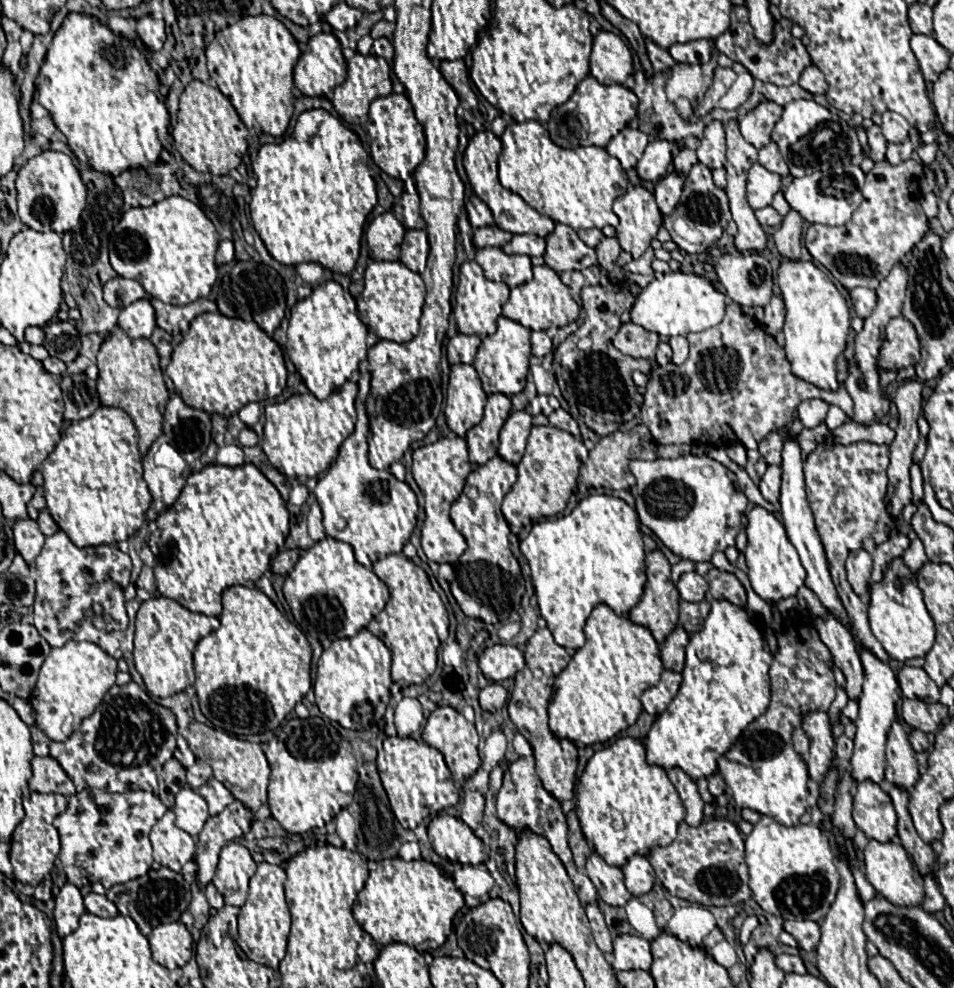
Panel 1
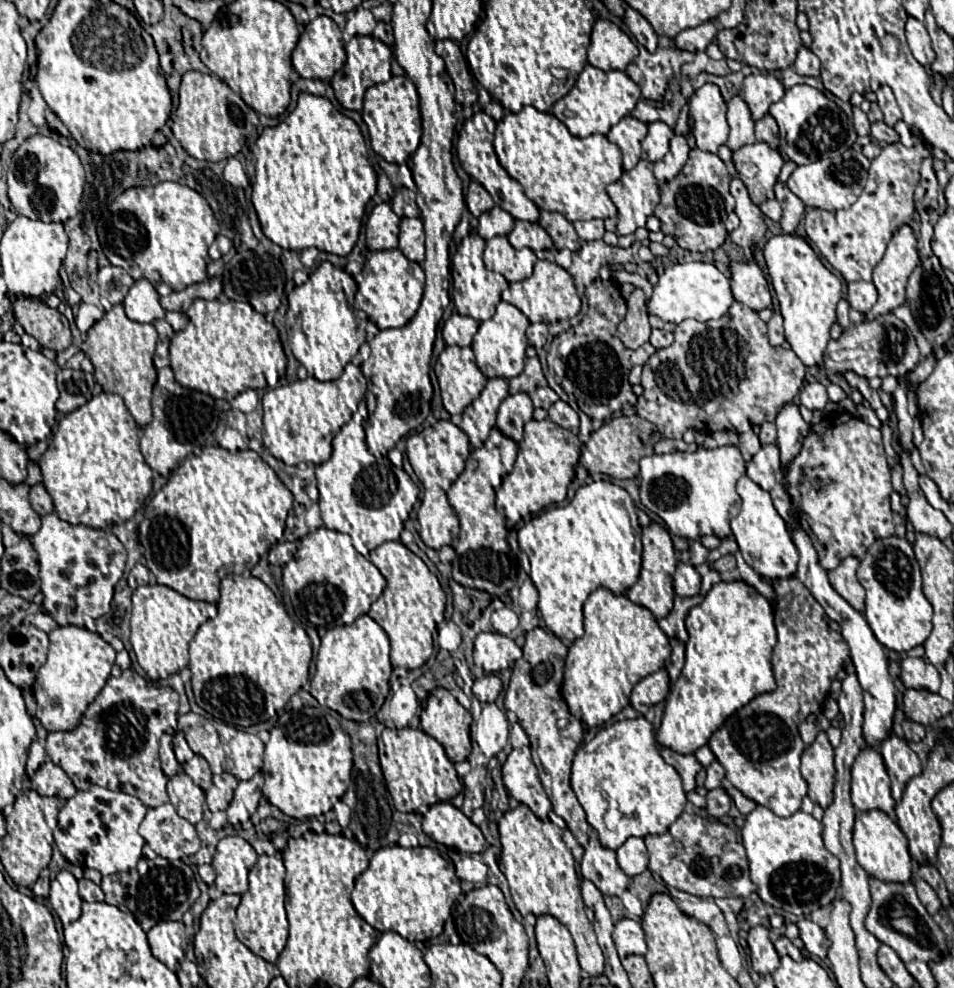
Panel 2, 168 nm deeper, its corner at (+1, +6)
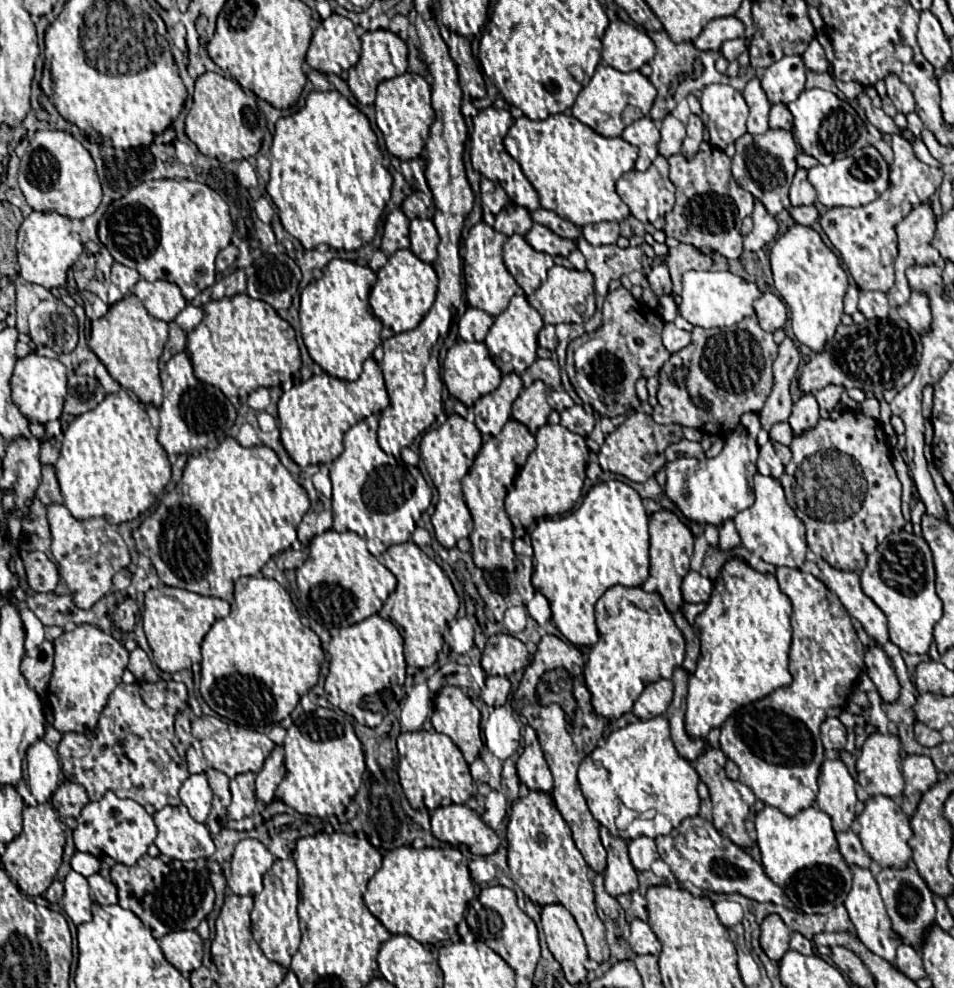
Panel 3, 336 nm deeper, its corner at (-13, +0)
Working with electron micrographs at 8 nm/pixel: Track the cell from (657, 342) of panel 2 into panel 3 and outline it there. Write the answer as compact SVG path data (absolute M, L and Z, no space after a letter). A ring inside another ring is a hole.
M667 323L663 329L663 345L669 353L677 353L681 351L687 343L689 343L689 333L683 329L677 329L673 323Z

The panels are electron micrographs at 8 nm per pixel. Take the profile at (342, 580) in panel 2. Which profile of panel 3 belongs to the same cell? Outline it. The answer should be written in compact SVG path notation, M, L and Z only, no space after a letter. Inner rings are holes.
M329 529L311 541L309 559L297 569L297 585L299 601L305 605L309 617L331 629L355 625L379 613L385 599L395 591L397 579L367 551L367 545L359 535Z

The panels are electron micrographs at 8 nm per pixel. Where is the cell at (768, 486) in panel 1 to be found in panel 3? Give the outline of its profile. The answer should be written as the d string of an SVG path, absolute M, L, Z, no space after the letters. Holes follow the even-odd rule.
M769 441L759 449L759 461L757 461L757 471L761 475L781 479L785 473L785 465L791 461L791 449L787 445Z

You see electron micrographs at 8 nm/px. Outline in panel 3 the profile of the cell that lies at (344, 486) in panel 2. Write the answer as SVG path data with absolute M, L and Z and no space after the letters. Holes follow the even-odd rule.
M363 419L355 423L345 433L345 451L331 463L331 483L333 483L333 529L343 531L355 531L363 541L369 545L369 553L379 557L383 551L387 551L391 545L407 543L415 531L415 519L413 513L423 513L431 505L432 492L425 483L423 475L417 467L409 466L405 469L397 463L395 457L389 457L377 443L377 421Z

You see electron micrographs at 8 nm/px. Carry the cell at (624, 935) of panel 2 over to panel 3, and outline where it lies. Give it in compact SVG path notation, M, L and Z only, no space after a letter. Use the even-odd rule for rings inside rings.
M633 919L631 921L629 945L637 955L659 955L661 953L659 939L651 931L651 927L641 919Z

